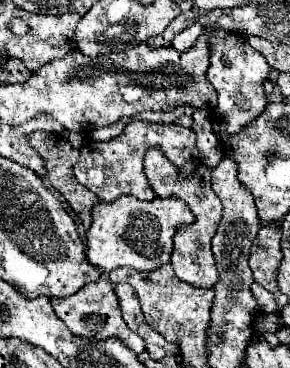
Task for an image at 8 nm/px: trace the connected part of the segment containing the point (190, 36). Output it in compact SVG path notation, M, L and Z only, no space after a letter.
M192 24L186 30L182 30L178 36L174 36L172 40L172 48L176 48L178 52L184 52L188 48L192 48L192 44L196 42L196 38L204 32L204 28L200 24Z

